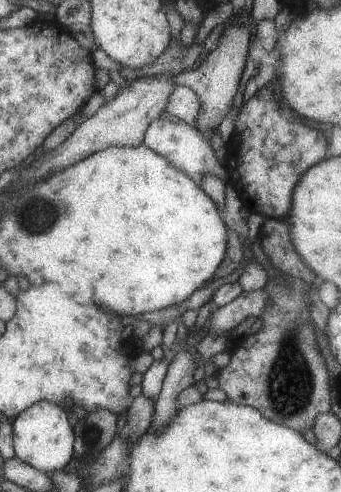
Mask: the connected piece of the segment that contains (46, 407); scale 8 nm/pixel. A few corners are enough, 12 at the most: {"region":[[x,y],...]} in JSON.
{"region":[[34,402],[11,426],[14,456],[46,473],[72,460],[62,406]]}

